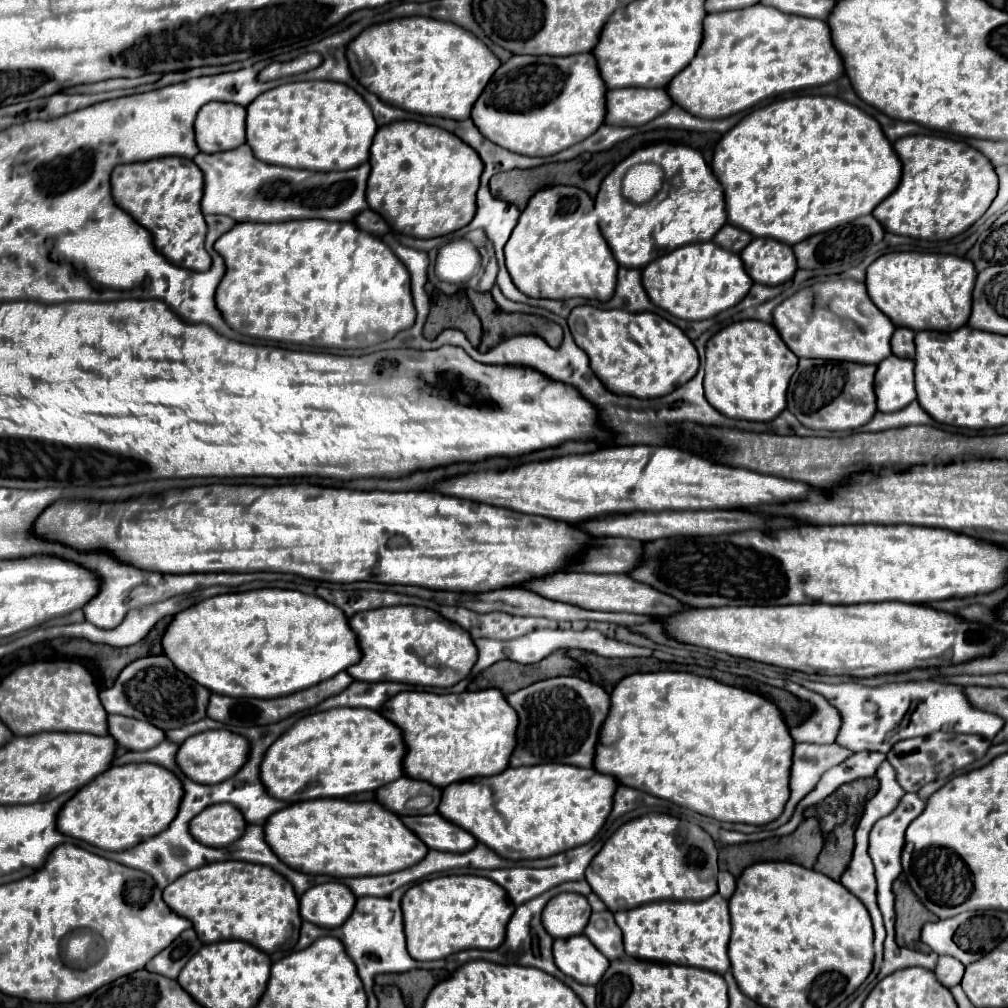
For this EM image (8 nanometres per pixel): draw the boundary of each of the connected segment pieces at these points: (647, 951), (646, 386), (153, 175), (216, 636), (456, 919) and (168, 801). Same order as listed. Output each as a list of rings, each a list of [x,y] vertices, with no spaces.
[[[719,894],[701,902],[649,902],[615,912],[615,922],[623,932],[625,952],[633,958],[695,966],[717,974],[725,974],[731,968],[727,956],[731,922],[727,900]]]
[[[577,306],[567,318],[569,330],[575,344],[589,356],[595,376],[609,388],[609,392],[619,396],[635,398],[661,398],[697,374],[699,356],[693,342],[671,322],[653,312],[621,312],[621,310],[599,310],[593,306]]]
[[[157,158],[119,164],[111,174],[111,190],[115,202],[151,232],[155,248],[169,262],[195,272],[203,272],[211,266],[211,258],[203,248],[207,234],[207,224],[201,212],[203,172],[193,160]]]
[[[279,588],[205,598],[175,614],[161,638],[161,646],[169,660],[189,678],[197,680],[197,684],[209,688],[213,694],[233,698],[287,696],[289,692],[299,692],[301,688],[311,688],[321,680],[333,678],[361,658],[357,638],[339,608],[327,604],[319,596]]]
[[[439,876],[433,880],[419,882],[411,886],[403,898],[401,898],[401,910],[403,910],[403,928],[407,938],[407,952],[413,956],[413,960],[441,960],[455,952],[479,948],[479,950],[493,950],[499,948],[505,940],[505,926],[509,918],[513,916],[513,902],[499,884],[493,884],[489,878],[479,876]]]
[[[157,764],[111,766],[63,804],[57,814],[57,830],[101,850],[133,848],[133,844],[155,836],[171,824],[181,796],[181,782],[173,772]]]

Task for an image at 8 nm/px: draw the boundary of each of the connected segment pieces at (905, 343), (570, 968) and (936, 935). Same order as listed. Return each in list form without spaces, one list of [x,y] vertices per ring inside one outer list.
[[[897,328],[897,330],[893,332],[893,336],[891,336],[891,352],[893,352],[895,356],[913,360],[913,358],[915,358],[913,338],[915,338],[915,332],[913,332],[911,328]]]
[[[585,934],[557,938],[553,942],[553,956],[557,968],[581,984],[597,984],[609,966],[609,960],[591,944]]]
[[[963,912],[957,914],[953,918],[945,918],[945,920],[937,920],[937,922],[929,922],[923,926],[921,930],[921,940],[937,954],[947,954],[957,958],[959,962],[963,962],[965,966],[971,962],[965,962],[965,952],[953,942],[953,934],[959,928],[959,924],[963,924],[967,918],[975,916],[975,912]]]

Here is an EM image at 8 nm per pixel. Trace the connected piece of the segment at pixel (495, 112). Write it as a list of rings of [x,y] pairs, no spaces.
[[[591,52],[587,54],[575,54],[575,56],[565,56],[565,58],[557,58],[557,56],[511,56],[507,62],[503,62],[497,72],[491,76],[489,84],[483,88],[481,96],[477,98],[477,104],[473,104],[473,112],[471,112],[471,120],[473,124],[477,124],[477,128],[481,128],[481,132],[485,132],[485,136],[489,136],[489,140],[493,140],[497,146],[501,148],[509,148],[509,152],[521,152],[523,156],[553,156],[581,140],[585,140],[587,136],[591,136],[601,124],[603,124],[603,116],[605,116],[605,84],[597,72],[597,62],[593,58]]]

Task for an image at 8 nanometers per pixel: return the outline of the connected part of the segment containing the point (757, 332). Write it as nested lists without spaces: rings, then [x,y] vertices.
[[[759,320],[735,322],[707,342],[705,396],[727,418],[769,422],[785,410],[787,386],[795,370],[797,356],[785,346],[775,326]]]

